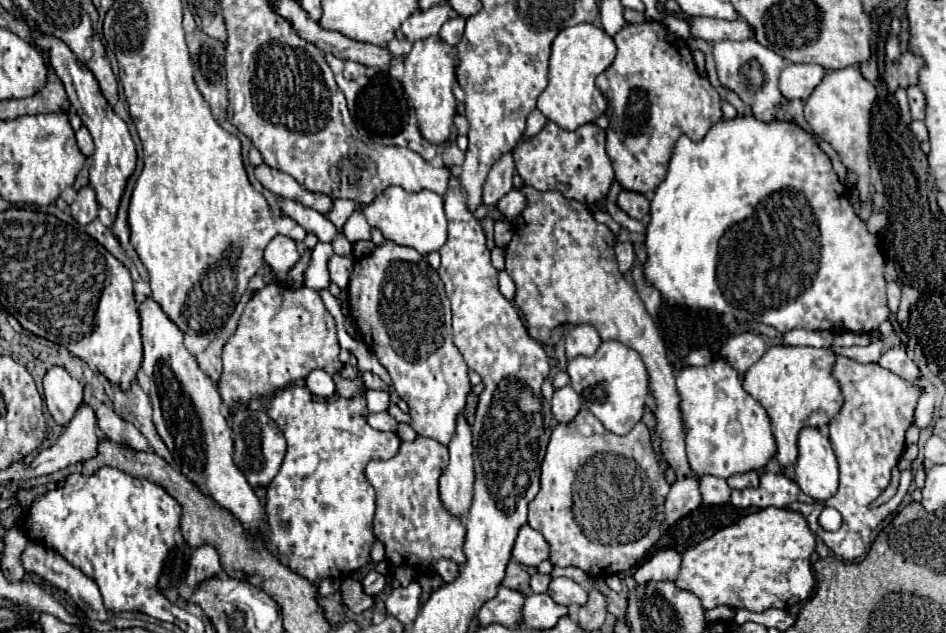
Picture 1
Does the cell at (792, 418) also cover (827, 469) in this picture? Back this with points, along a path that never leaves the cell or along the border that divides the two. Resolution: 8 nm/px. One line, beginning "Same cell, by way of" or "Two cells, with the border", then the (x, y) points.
Two cells, with the border (794, 466), (797, 461), (797, 440), (799, 432), (806, 427), (821, 429)

